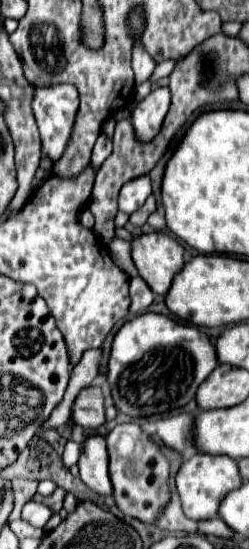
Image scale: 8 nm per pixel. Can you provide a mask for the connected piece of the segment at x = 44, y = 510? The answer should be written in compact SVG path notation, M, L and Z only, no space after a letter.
M26 502L22 508L22 520L30 522L32 526L38 526L38 528L44 528L44 524L48 522L50 516L52 516L50 508L44 504L38 504L38 502Z

